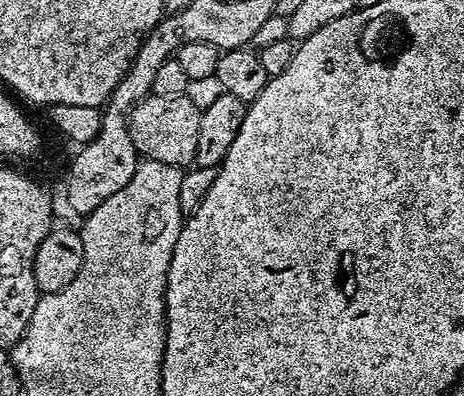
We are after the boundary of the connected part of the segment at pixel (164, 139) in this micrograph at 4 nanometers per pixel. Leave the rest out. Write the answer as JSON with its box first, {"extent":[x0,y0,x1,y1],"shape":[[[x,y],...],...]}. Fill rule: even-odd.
{"extent":[129,94,201,166],"shape":[[[186,94],[175,98],[147,95],[129,112],[129,133],[135,142],[138,157],[154,164],[189,166],[195,161],[195,146],[199,146],[201,109]]]}

